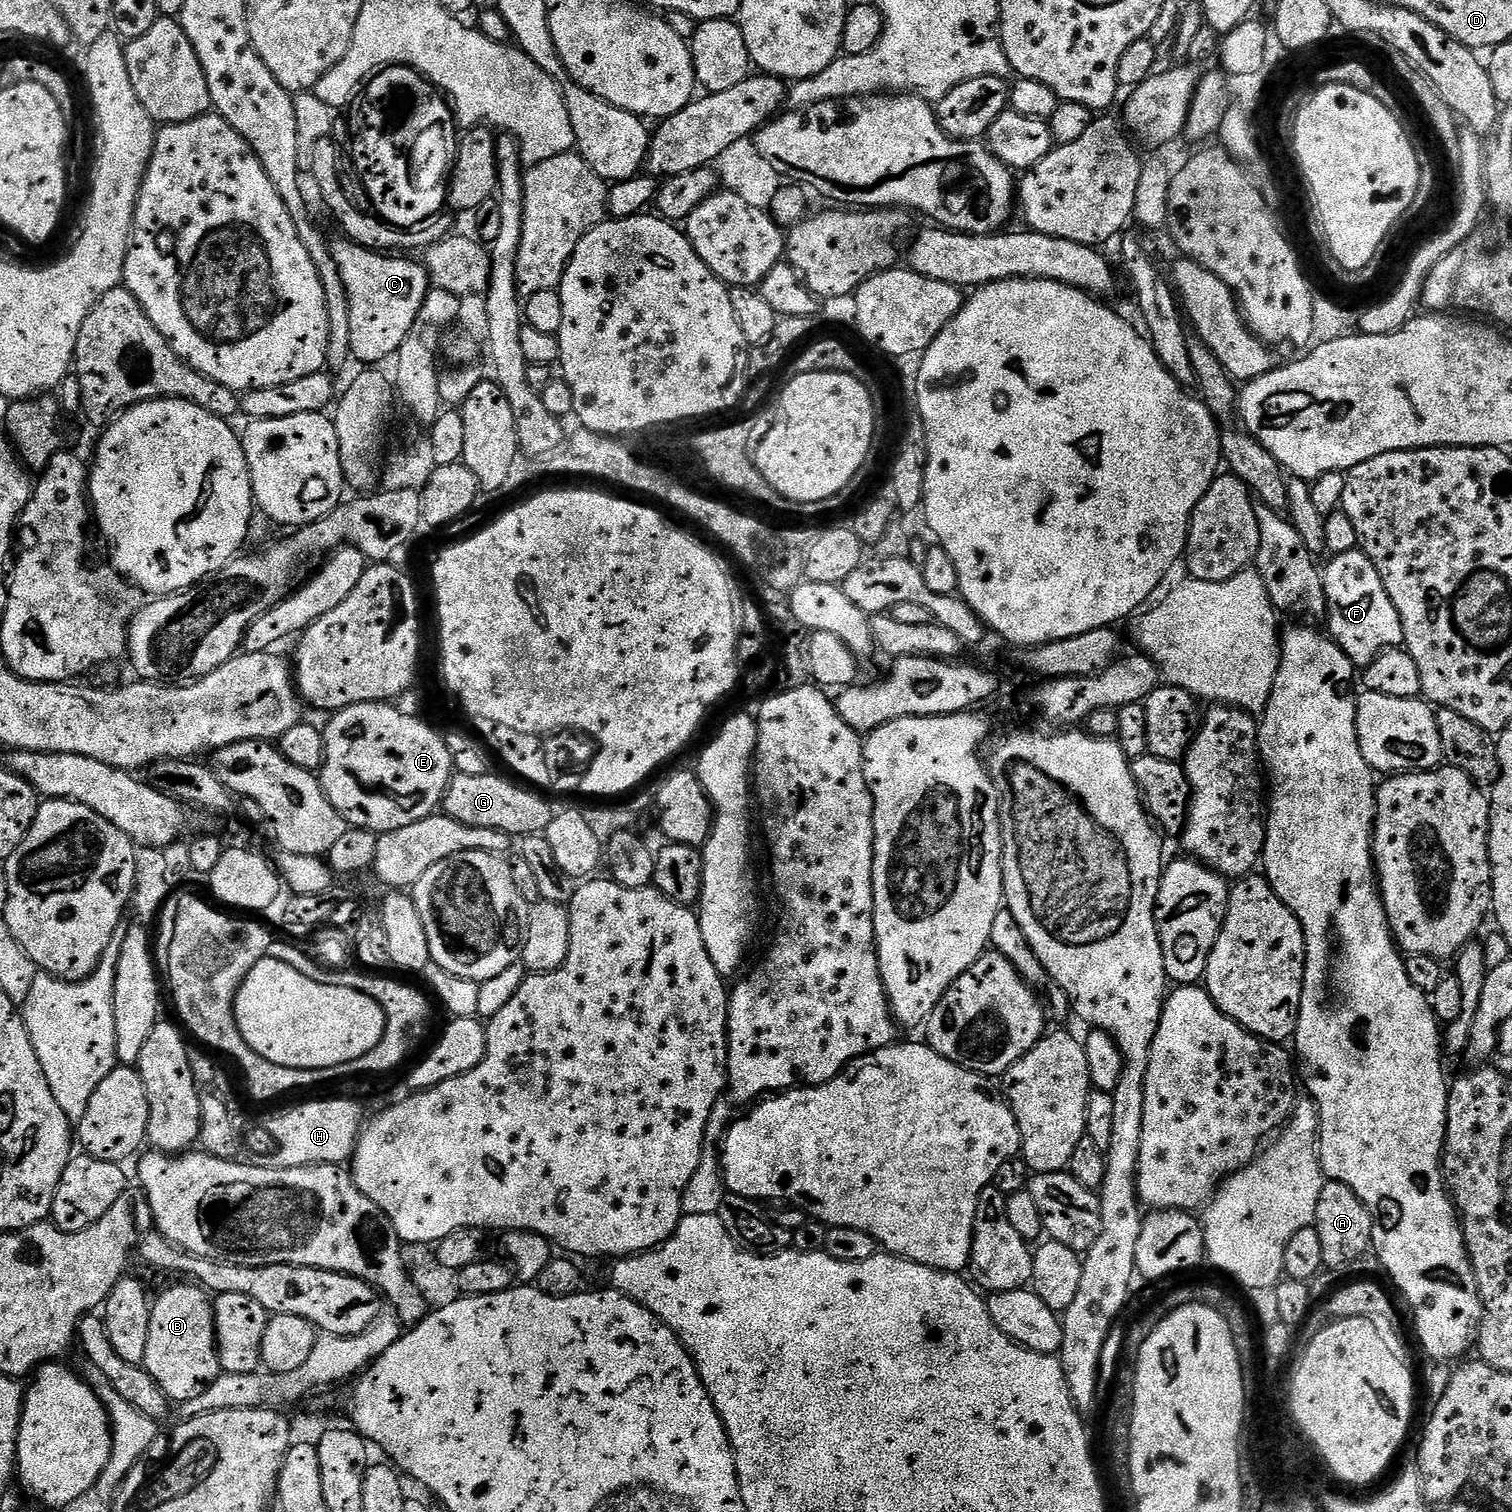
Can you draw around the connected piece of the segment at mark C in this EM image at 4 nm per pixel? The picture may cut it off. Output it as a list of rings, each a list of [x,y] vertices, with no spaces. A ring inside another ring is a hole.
[[[347,238],[331,241],[332,257],[338,266],[350,310],[350,350],[364,366],[395,357],[414,326],[422,302],[430,289],[428,269],[412,258],[372,251]],[[404,259],[404,260],[399,260]]]

